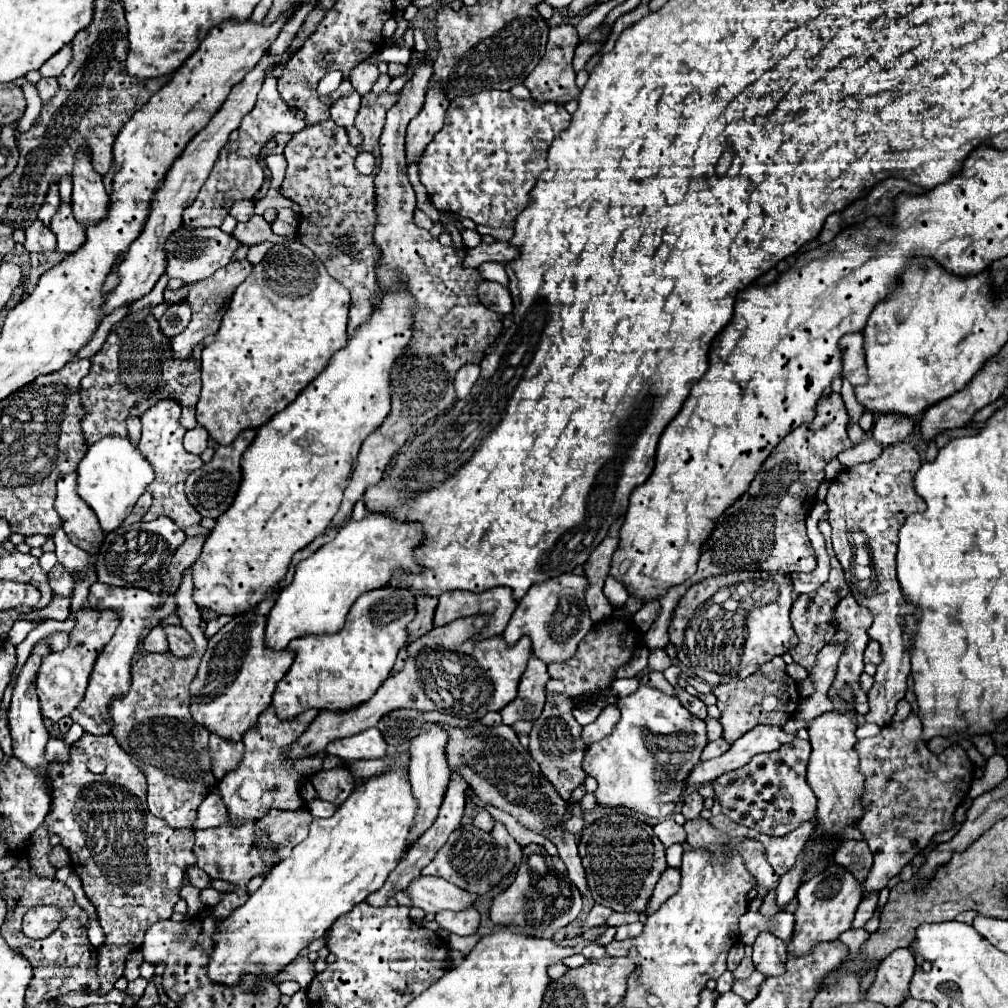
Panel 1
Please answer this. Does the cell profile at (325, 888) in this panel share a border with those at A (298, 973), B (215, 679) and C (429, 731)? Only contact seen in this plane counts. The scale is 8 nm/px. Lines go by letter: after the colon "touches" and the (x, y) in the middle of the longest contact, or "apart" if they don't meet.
A: touches (285, 966)
B: apart
C: touches (412, 794)

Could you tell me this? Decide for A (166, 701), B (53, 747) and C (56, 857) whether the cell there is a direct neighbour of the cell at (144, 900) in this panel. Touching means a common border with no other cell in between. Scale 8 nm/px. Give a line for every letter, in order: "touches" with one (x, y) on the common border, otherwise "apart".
A: touches (146, 786)
B: touches (63, 762)
C: touches (68, 852)

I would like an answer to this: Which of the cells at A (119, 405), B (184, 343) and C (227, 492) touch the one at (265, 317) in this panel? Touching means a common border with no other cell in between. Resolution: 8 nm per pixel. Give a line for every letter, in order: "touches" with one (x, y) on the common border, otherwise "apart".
A: touches (199, 395)
B: touches (231, 298)
C: touches (237, 436)

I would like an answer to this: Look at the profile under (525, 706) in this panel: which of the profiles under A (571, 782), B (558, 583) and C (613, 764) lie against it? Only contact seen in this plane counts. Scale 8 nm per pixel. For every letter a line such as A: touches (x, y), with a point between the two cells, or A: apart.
A: touches (543, 707)
B: touches (539, 659)
C: apart

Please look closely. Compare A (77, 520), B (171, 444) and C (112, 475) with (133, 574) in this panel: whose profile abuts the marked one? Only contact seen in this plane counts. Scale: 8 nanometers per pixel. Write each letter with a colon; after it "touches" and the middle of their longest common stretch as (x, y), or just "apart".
A: touches (100, 543)
B: touches (167, 517)
C: touches (113, 530)

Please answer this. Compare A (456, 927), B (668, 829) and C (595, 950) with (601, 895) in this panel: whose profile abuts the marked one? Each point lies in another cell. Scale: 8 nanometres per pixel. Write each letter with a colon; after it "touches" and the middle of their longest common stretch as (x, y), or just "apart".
A: apart
B: touches (658, 837)
C: apart

